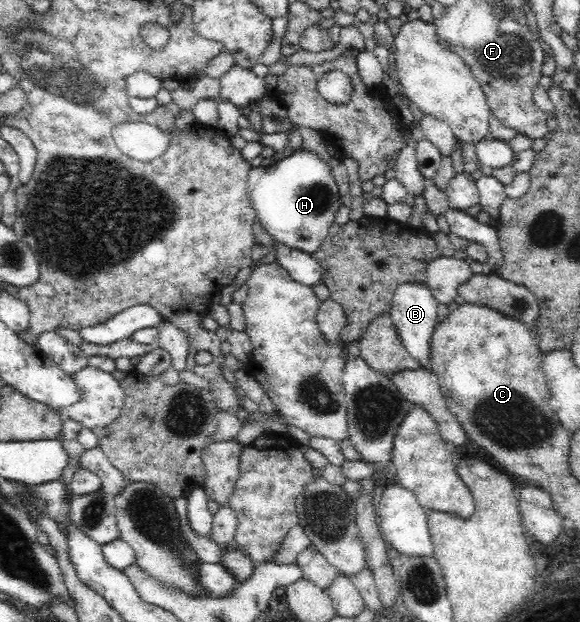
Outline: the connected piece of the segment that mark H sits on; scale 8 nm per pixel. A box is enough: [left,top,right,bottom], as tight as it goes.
[246,148,342,254]

